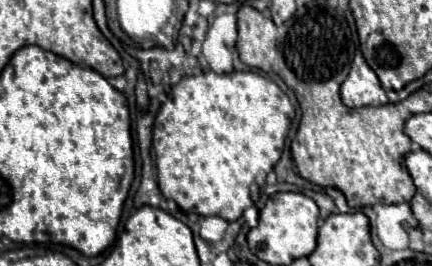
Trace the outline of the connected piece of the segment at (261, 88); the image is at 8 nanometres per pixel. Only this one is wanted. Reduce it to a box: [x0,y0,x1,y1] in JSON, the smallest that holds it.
[153,70,293,222]

